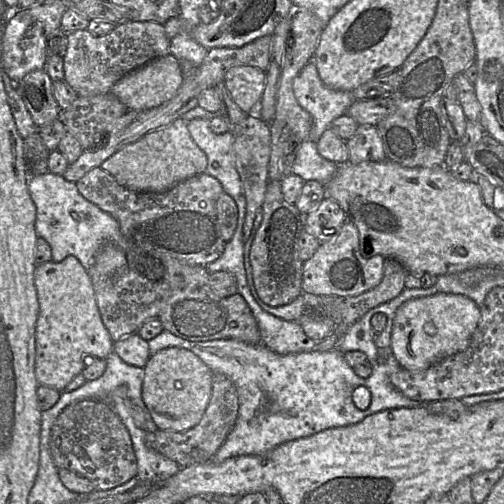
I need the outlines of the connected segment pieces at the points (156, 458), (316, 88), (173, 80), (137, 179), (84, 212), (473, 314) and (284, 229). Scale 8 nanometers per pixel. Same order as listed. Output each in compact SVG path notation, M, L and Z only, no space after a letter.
M135 402L132 405L143 409L147 419L146 430L139 428L135 424L134 418L133 420L130 420L129 417L121 419L132 440L138 467L137 478L141 483L160 484L177 474L181 467L176 462L147 446L147 433L154 432L159 428L153 421L145 402Z
M312 60L293 79L293 92L300 106L313 117L310 139L314 142L319 141L333 120L347 114L356 100L351 91L333 89L325 85Z
M171 54L158 57L122 77L111 89L129 110L151 109L169 101L183 83L179 61Z
M178 118L158 130L142 136L105 160L100 167L116 181L133 191L163 193L184 180L205 173L207 155L193 141L188 122Z
M47 172L43 175L31 175L28 189L37 210L36 232L49 243L52 261L61 262L73 255L88 272L105 245L115 245L123 250L136 249L135 243L121 233L117 220L86 200L77 190L75 182L67 181L62 175Z
M439 292L407 300L397 309L394 317L392 353L401 367L410 371L423 371L444 358L465 350L480 318L480 307L461 294Z
M269 180L262 206L263 218L250 251L255 289L265 304L287 305L303 293L303 264L299 237L303 230L302 213L289 203L283 193L281 180Z

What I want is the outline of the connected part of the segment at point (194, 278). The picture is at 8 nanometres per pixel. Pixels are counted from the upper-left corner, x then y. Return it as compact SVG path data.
M184 265L181 268L181 274L183 280L180 288L173 291L171 296L164 303L164 307L158 316L165 330L192 342L234 339L252 345L262 343L257 321L248 303L240 293L229 297L220 297L217 295L210 285L211 273L206 266Z

